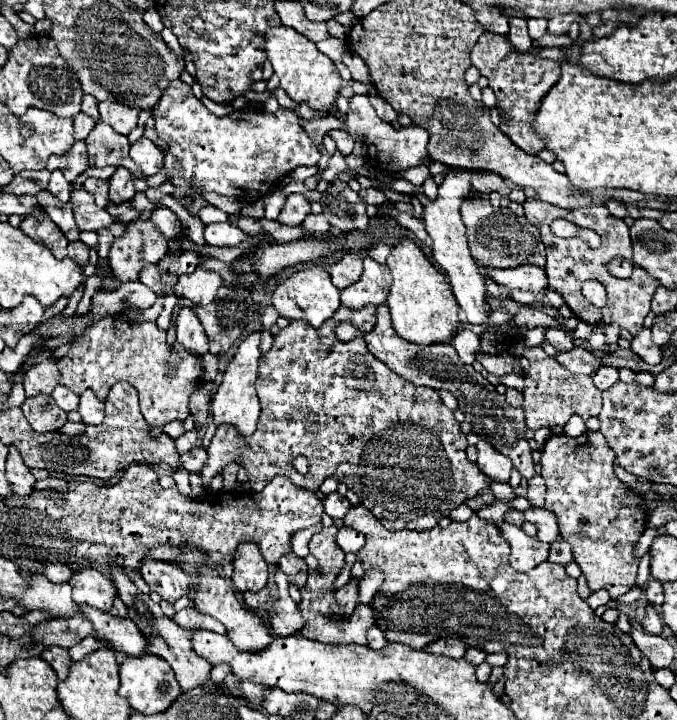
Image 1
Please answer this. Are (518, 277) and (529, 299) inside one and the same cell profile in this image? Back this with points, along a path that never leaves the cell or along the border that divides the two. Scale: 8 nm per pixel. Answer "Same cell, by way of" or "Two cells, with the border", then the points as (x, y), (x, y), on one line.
Two cells, with the border (505, 292), (521, 290), (530, 291), (536, 294)

